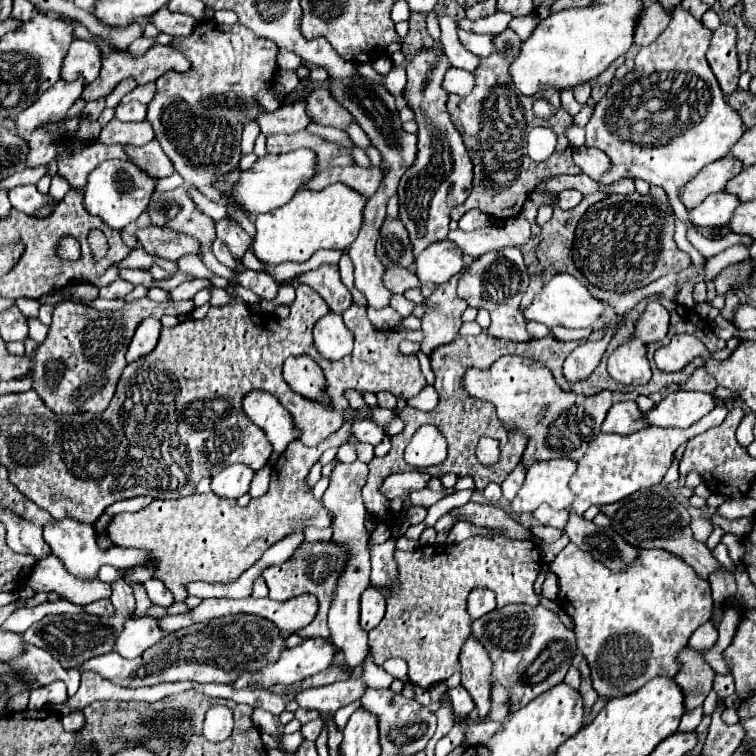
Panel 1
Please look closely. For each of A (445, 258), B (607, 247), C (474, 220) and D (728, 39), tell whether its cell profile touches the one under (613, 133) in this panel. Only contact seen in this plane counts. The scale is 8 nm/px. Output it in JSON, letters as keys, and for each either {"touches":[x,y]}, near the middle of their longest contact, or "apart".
{"A":"apart","B":{"touches":[668,198]},"C":"apart","D":{"touches":[710,66]}}

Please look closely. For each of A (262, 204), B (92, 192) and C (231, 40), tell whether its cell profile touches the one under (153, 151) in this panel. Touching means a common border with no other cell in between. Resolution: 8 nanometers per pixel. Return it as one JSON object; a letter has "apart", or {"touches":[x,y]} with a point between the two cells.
{"A":"apart","B":{"touches":[141,169]},"C":{"touches":[165,153]}}

